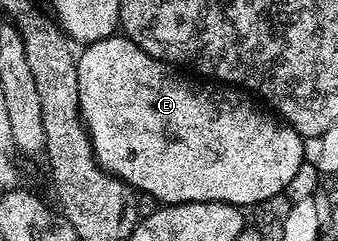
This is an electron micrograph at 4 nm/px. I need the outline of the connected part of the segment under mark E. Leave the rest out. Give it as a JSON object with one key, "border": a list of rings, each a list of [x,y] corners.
{"border":[[[124,35],[105,37],[93,41],[77,54],[78,59],[78,112],[82,114],[82,124],[86,127],[86,136],[94,149],[94,157],[99,165],[108,167],[108,172],[114,177],[126,182],[131,189],[158,203],[179,205],[191,201],[223,201],[229,205],[247,207],[258,205],[269,197],[277,195],[281,189],[286,189],[294,181],[294,176],[304,169],[303,137],[291,125],[280,123],[277,116],[271,115],[265,108],[257,109],[255,102],[241,88],[231,87],[225,83],[203,83],[183,75],[177,68],[164,61],[157,61],[152,55],[145,53],[136,43],[132,43]]]}

